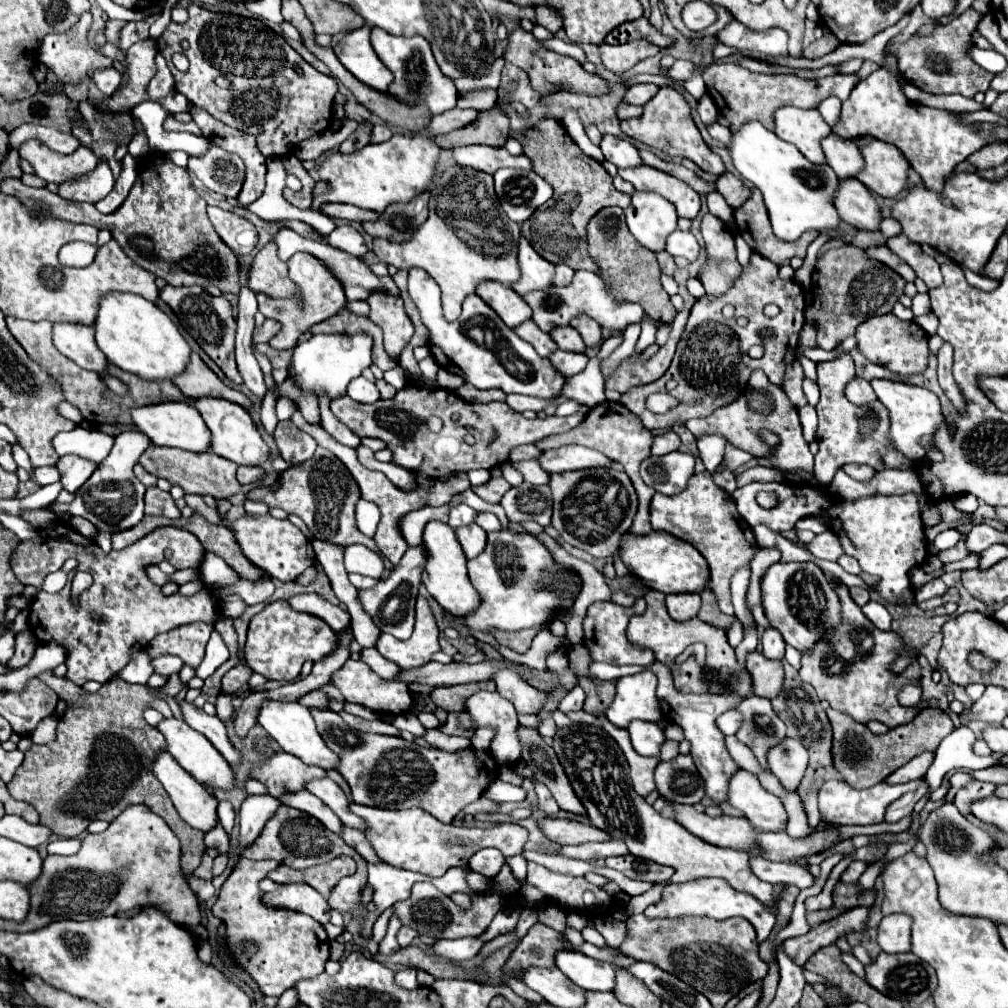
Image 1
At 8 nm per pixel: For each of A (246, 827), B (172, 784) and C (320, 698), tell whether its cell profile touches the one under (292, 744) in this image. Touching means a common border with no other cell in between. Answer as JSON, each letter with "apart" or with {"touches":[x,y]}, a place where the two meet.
{"A":"apart","B":"apart","C":{"touches":[304,704]}}

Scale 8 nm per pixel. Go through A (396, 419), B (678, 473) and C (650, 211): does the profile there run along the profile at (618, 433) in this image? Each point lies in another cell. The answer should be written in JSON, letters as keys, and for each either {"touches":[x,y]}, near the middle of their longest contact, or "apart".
{"A":{"touches":[564,431]},"B":{"touches":[641,476]},"C":"apart"}

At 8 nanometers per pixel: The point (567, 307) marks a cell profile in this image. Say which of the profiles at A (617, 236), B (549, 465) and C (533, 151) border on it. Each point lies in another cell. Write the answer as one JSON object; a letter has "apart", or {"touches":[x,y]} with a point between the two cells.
{"A":{"touches":[617,296]},"B":"apart","C":{"touches":[588,271]}}

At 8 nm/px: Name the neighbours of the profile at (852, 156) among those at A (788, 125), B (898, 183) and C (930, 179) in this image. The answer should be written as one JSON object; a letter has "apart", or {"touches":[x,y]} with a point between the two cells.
{"A":{"touches":[822,149]},"B":{"touches":[864,162]},"C":{"touches":[841,136]}}

